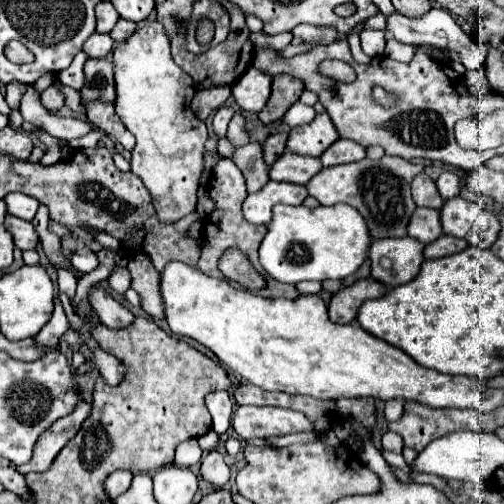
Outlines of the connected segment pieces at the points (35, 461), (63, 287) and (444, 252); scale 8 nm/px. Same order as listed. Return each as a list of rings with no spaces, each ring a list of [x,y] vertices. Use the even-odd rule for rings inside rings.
[[[81,401],[73,409],[73,413],[69,413],[67,417],[59,419],[57,423],[53,423],[51,429],[45,431],[39,437],[39,441],[37,441],[37,445],[33,449],[31,461],[21,465],[21,467],[17,467],[17,471],[21,475],[25,475],[29,471],[37,471],[37,473],[47,471],[49,465],[53,463],[53,459],[57,457],[57,453],[77,435],[77,431],[81,429],[81,425],[89,417],[89,413],[91,413],[91,403],[89,401]]]
[[[63,268],[57,269],[57,283],[59,292],[65,293],[72,301],[77,287],[77,279],[74,275]]]
[[[441,235],[437,241],[433,241],[433,243],[429,243],[425,247],[425,257],[427,259],[447,257],[447,255],[463,251],[467,245],[469,245],[467,239],[457,239],[457,237],[451,237],[451,235]]]

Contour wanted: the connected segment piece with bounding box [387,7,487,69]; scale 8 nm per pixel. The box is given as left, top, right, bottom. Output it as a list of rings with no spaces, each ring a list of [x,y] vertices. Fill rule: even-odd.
[[[431,9],[427,15],[423,15],[421,19],[409,19],[409,17],[403,17],[401,13],[393,13],[387,17],[387,31],[389,35],[393,35],[397,41],[401,43],[409,43],[409,45],[433,45],[433,47],[445,47],[453,53],[459,55],[461,63],[467,67],[467,69],[481,69],[483,67],[483,57],[487,57],[487,51],[485,47],[481,47],[481,43],[475,43],[471,35],[467,35],[455,21],[453,17],[445,11],[445,9]]]

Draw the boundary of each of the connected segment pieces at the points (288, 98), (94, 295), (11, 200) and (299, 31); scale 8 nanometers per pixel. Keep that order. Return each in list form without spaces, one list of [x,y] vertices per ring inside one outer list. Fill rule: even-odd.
[[[287,75],[273,77],[271,97],[269,97],[267,105],[263,107],[263,111],[259,113],[259,119],[265,125],[279,121],[287,113],[287,109],[299,99],[301,93],[303,93],[303,83],[299,79],[287,77]]]
[[[93,289],[89,299],[91,299],[91,305],[93,305],[99,321],[109,329],[125,329],[135,319],[135,315],[127,307],[123,307],[121,303],[117,303],[111,295],[107,295],[103,291]]]
[[[9,193],[5,197],[5,203],[7,203],[7,211],[19,219],[25,219],[25,221],[31,221],[39,209],[39,201],[35,197],[29,197],[25,193]]]
[[[297,25],[297,29],[291,31],[295,37],[303,41],[323,41],[323,45],[329,45],[337,39],[337,31],[333,27],[315,27],[315,25]]]

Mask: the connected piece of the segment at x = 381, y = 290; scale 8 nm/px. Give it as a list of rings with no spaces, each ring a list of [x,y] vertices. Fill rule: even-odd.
[[[373,277],[367,279],[359,279],[353,285],[337,291],[331,297],[329,303],[329,319],[333,323],[351,323],[357,319],[357,311],[361,307],[363,301],[367,299],[377,299],[385,295],[385,285],[381,285],[381,281],[377,283]]]

